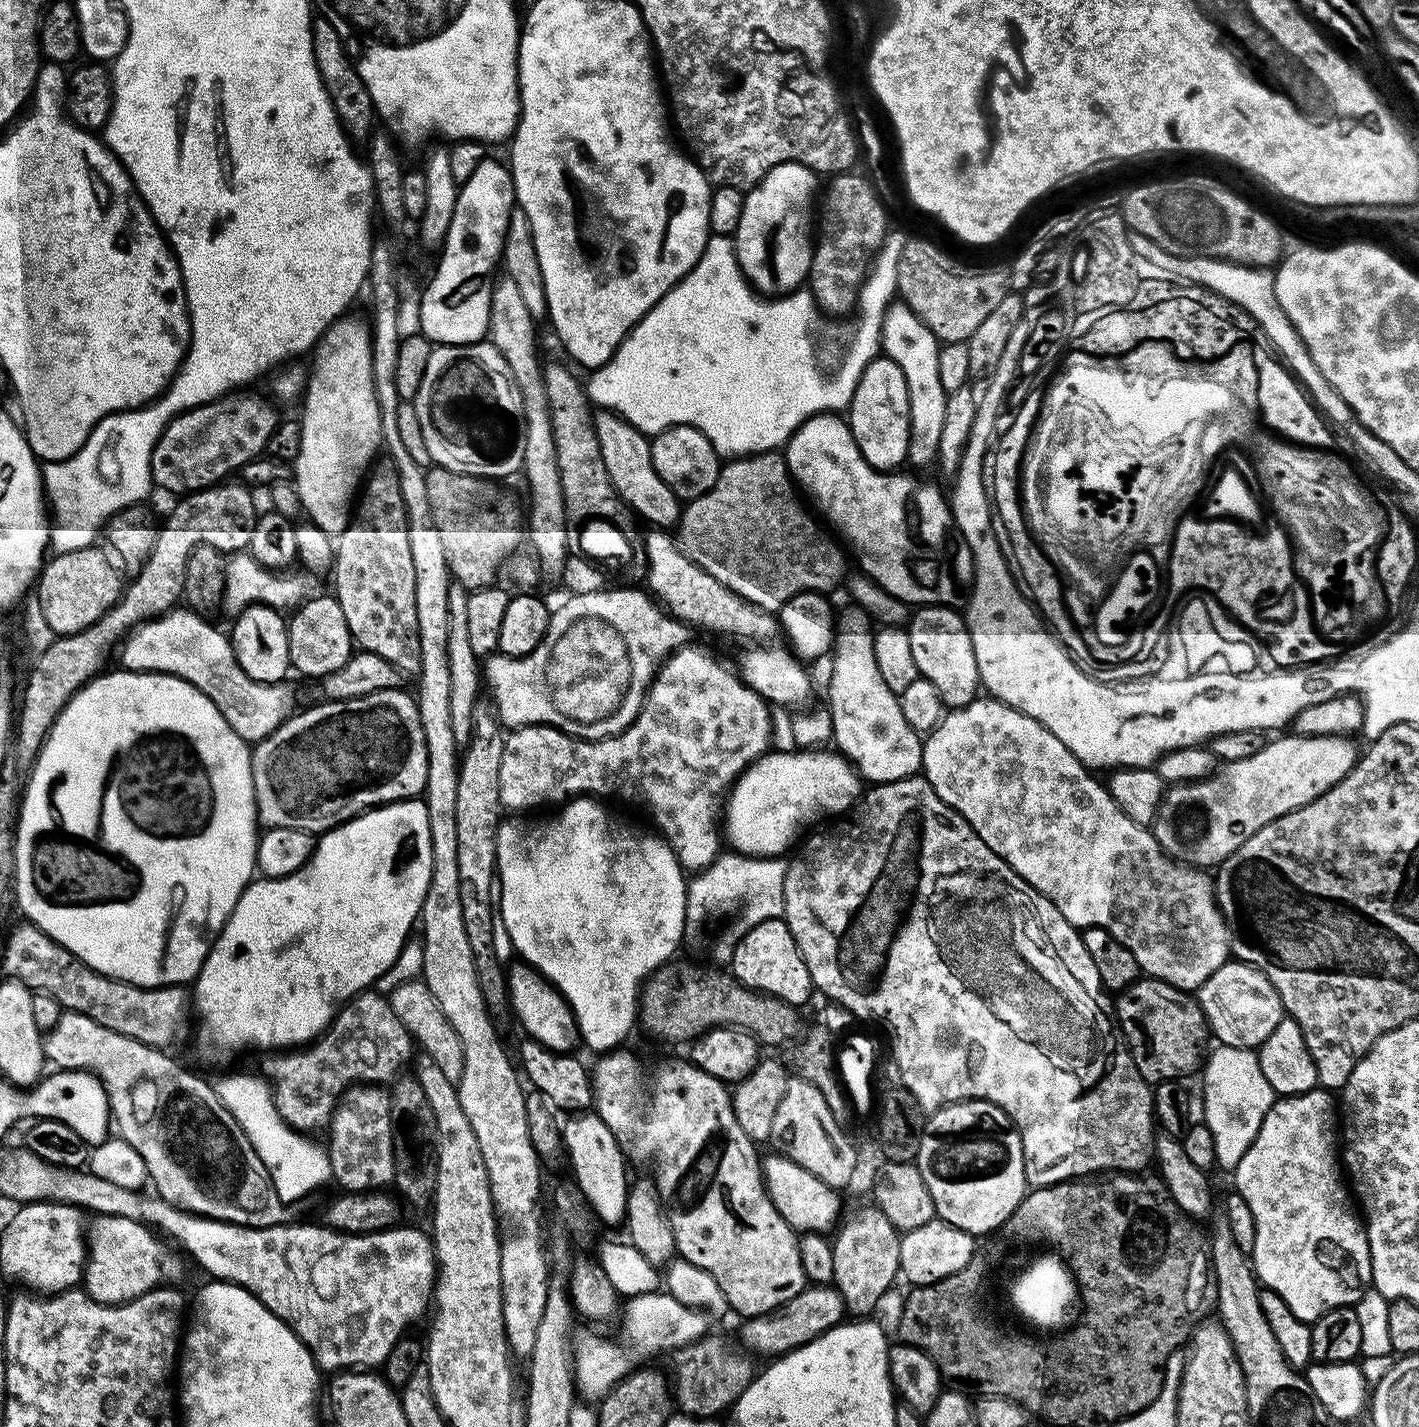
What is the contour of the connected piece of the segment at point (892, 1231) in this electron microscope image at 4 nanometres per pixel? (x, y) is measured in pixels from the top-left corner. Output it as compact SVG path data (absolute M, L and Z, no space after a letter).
M869 1206L861 1212L856 1212L848 1221L839 1225L835 1233L836 1240L831 1241L832 1257L834 1258L834 1270L832 1271L831 1283L840 1292L844 1300L844 1307L853 1317L868 1318L873 1315L872 1311L880 1304L880 1299L888 1292L892 1279L900 1272L900 1238L901 1233L886 1218L886 1214L879 1208Z

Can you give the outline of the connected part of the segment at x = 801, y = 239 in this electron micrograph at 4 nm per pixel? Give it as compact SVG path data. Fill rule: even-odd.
M779 164L745 195L734 243L740 272L757 293L787 294L807 281L814 247L816 180L817 173L804 164Z

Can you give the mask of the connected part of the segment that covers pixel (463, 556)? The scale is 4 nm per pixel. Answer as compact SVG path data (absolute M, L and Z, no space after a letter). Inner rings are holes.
M439 466L433 467L431 472L434 482L426 482L426 495L440 530L451 579L465 590L495 585L500 567L513 559L520 548L520 536L522 540L522 512L520 516L520 504L515 494L503 488L500 485L503 483L496 478L467 476ZM479 548L480 553L476 556ZM480 568L484 568L484 572L480 572Z

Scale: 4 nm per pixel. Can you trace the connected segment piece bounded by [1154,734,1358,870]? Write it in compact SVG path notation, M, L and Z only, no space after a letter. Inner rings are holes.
M1291 735L1284 736L1273 744L1265 743L1253 757L1229 763L1221 776L1213 775L1211 778L1173 787L1173 792L1169 791L1166 796L1168 813L1164 812L1154 824L1156 841L1164 847L1165 852L1172 859L1190 864L1193 868L1215 869L1228 859L1231 852L1238 850L1238 846L1242 846L1246 838L1262 830L1262 826L1274 822L1274 818L1282 814L1293 812L1295 808L1306 806L1323 792L1329 792L1335 784L1346 779L1356 766L1358 751L1356 752L1355 739L1347 736Z

